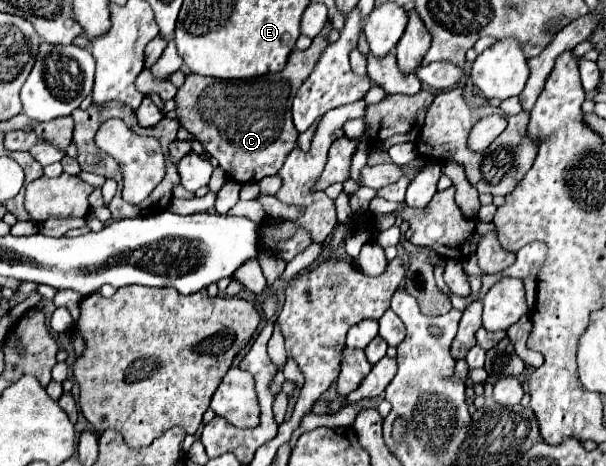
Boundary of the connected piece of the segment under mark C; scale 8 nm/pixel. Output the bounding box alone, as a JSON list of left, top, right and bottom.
[176,19,332,185]

